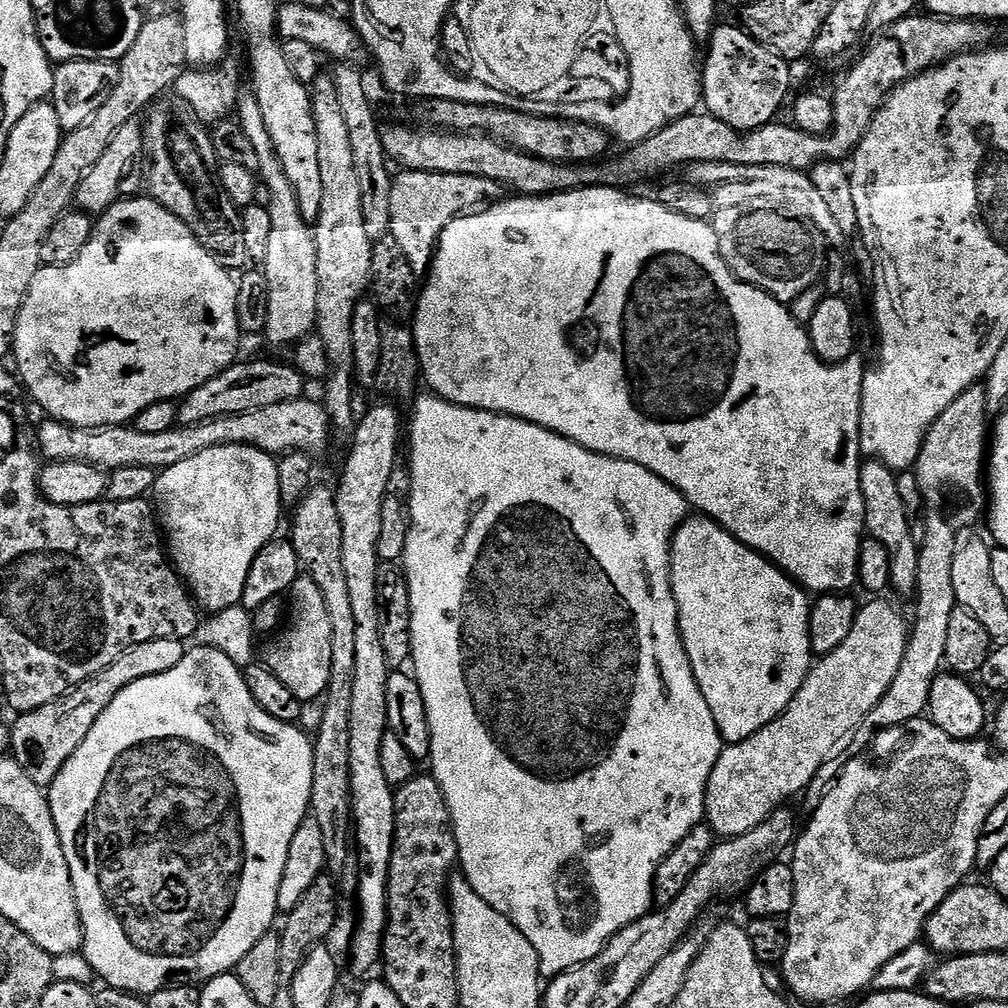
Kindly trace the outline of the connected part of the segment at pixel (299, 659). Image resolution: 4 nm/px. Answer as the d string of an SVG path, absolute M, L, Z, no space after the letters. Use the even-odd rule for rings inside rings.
M307 574L296 579L290 599L292 625L275 637L272 661L267 661L266 666L275 676L282 678L282 682L286 682L286 687L300 701L318 699L327 693L330 682L330 617L326 614L326 602L322 598L322 590L318 590Z

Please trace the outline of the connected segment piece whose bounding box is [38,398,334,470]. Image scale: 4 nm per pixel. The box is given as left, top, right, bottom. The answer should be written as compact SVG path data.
M308 399L287 400L278 402L274 406L262 406L258 410L250 410L246 414L219 416L201 424L185 424L166 430L166 434L142 434L142 430L128 424L111 424L105 428L75 428L73 424L63 424L60 420L48 418L40 428L40 436L38 432L38 448L48 460L77 460L105 470L122 466L146 466L163 470L170 466L178 466L178 462L186 462L186 458L194 458L194 454L202 450L210 450L214 446L223 444L248 444L269 454L285 452L317 454L316 452L327 450L328 443L331 442L332 436L334 437L334 429L332 419L328 417L328 411L324 409L323 403L319 399Z

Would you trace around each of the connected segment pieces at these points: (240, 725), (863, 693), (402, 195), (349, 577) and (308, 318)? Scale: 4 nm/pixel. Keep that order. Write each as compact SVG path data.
M211 650L196 651L200 652L189 651L180 666L174 670L166 670L164 676L142 678L140 683L126 686L126 690L122 694L118 694L118 698L114 702L110 702L110 706L102 714L102 718L98 718L98 722L94 722L94 730L90 730L90 734L86 734L86 742L82 742L82 746L78 746L78 750L74 750L74 754L68 759L66 766L62 766L58 778L54 778L54 782L46 792L48 805L54 818L54 826L58 830L62 854L66 854L66 862L70 866L70 878L74 886L78 914L84 927L84 947L82 949L84 956L90 962L90 966L96 972L97 977L101 981L105 980L103 983L107 987L119 988L122 992L139 994L144 998L151 996L153 992L169 988L175 984L200 986L216 976L231 973L236 964L242 962L242 958L246 958L250 946L254 946L254 942L258 942L258 938L262 938L262 934L269 932L275 925L272 923L275 922L276 916L278 920L276 906L278 886L282 882L282 870L286 870L286 854L290 854L290 838L294 838L294 830L298 830L298 826L304 821L304 817L309 815L312 803L312 783L314 782L313 741L296 724L284 724L278 718L270 718L266 714L266 710L259 707L258 702L254 702L252 695L246 691L243 675L238 674L236 664L230 662L226 658L226 654Z
M872 598L869 604L859 605L854 630L850 630L846 642L842 642L842 646L838 646L838 650L829 656L821 656L815 661L806 682L777 720L742 742L721 747L720 757L718 762L714 762L714 770L706 786L704 803L706 823L717 837L731 838L746 834L754 826L766 822L766 818L770 818L777 808L785 807L791 796L799 797L818 770L822 770L824 763L839 753L836 751L851 738L852 732L854 736L866 714L878 706L882 694L890 690L890 682L894 682L894 674L898 674L898 666L902 666L902 658L908 649L910 624L906 616L904 620L903 614L884 599L888 598Z
M401 171L393 175L390 190L390 235L406 254L417 274L427 273L436 256L442 230L455 216L463 216L489 202L501 199L502 186L490 178L474 174Z
M384 402L384 403L388 403L388 404L376 404L373 406L372 409L369 410L368 413L365 414L365 416L363 413L363 415L361 415L359 417L358 423L350 436L350 439L352 439L352 449L349 450L348 461L346 461L344 464L344 473L342 473L340 476L340 485L338 485L338 486L335 485L335 488L334 488L334 491L336 494L336 505L338 506L338 522L342 522L342 563L343 563L343 568L344 568L345 573L346 573L346 583L348 584L351 604L352 604L353 609L354 609L354 623L356 623L356 632L357 632L356 669L354 670L354 694L352 695L352 700L351 700L351 705L350 705L350 790L352 791L352 822L354 825L354 848L355 848L355 851L358 853L358 860L359 860L359 856L360 856L361 872L360 872L360 885L358 885L356 888L356 900L358 903L360 903L360 921L357 922L356 933L354 933L352 936L352 968L354 971L357 972L358 975L360 975L360 976L365 975L364 977L367 977L369 975L369 973L367 974L367 972L370 971L371 968L375 966L375 964L377 967L377 965L379 965L381 963L381 960L382 960L382 957L384 954L384 936L385 936L385 934L388 933L388 879L390 878L390 860L392 858L392 855L394 854L394 842L396 841L396 794L394 791L394 786L390 782L386 782L386 773L385 773L385 771L382 770L382 738L388 732L388 714L386 712L386 682L388 681L388 674L390 671L390 665L389 665L388 659L386 658L386 650L384 650L382 648L382 634L380 633L380 630L378 628L378 570L380 569L380 565L382 563L382 561L380 559L380 555L378 554L378 538L382 534L382 502L386 502L386 498L388 497L388 495L390 495L391 488L388 488L388 487L391 486L392 475L394 475L396 472L396 459L398 459L399 456L401 459L401 456L402 456L402 428L401 428L401 432L400 432L400 412L398 409L396 409L399 407L397 407L397 405L395 403L392 403L392 402Z
M248 90L236 102L235 119L246 133L246 139L254 146L258 154L258 180L268 191L266 207L270 214L270 239L262 261L262 271L268 283L268 313L263 335L268 336L272 344L294 346L306 336L313 335L318 310L318 254L314 228L309 221L302 218L298 210L298 198L278 154L274 142L270 142L270 130L262 119L262 106L258 106L255 91Z

